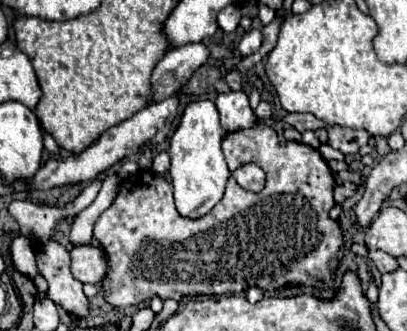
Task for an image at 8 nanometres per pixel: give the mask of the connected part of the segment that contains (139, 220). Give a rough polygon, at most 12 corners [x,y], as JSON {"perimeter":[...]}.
{"perimeter":[[262,121],[228,133],[202,219],[146,169],[94,225],[110,305],[332,275],[334,175]]}

